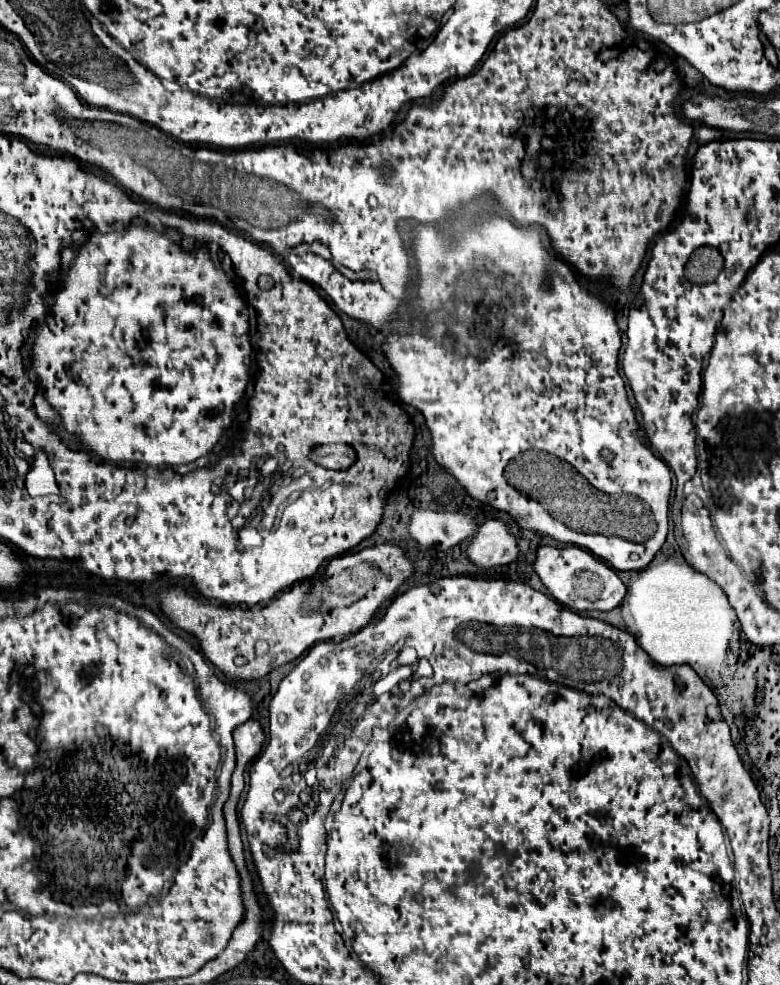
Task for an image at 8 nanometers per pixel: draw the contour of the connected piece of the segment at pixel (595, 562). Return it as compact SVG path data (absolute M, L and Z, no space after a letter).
M541 546L537 550L535 558L535 572L539 574L541 582L547 586L549 594L567 606L573 612L585 612L585 610L613 610L621 604L627 588L615 574L611 566L607 566L597 556L589 554L587 550L579 546Z

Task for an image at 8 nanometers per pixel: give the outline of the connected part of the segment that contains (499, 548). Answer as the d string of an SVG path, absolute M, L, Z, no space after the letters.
M487 520L473 542L467 548L469 560L483 566L503 566L513 562L519 556L517 538L509 532L507 524L503 520Z

